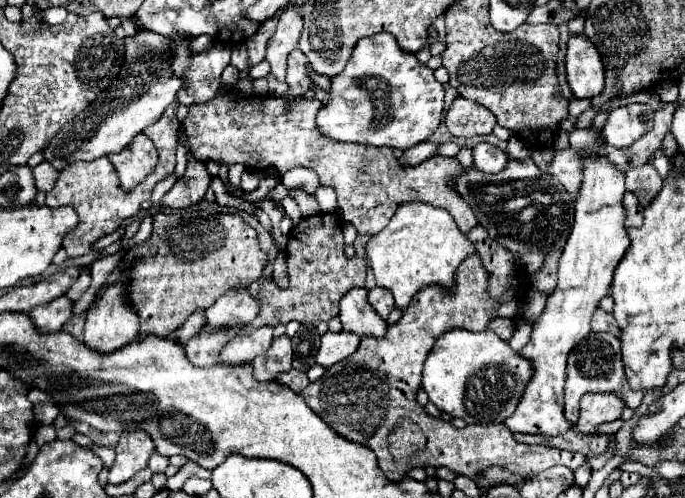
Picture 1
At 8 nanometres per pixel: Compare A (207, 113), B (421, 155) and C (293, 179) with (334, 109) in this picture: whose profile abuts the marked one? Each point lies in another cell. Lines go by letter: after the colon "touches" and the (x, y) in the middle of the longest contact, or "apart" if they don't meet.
A: touches (342, 140)
B: touches (415, 145)
C: apart

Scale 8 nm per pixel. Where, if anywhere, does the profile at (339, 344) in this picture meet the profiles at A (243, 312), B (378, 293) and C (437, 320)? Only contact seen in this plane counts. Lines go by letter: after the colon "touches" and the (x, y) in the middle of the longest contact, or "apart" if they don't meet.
A: apart
B: apart
C: touches (347, 357)

